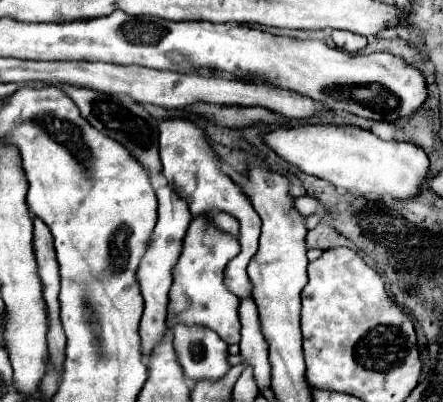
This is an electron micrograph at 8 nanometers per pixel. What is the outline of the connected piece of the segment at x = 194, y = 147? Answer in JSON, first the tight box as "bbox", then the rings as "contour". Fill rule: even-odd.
{"bbox":[158,119,261,297],"contour":[[[165,119],[158,123],[159,131],[159,155],[163,163],[163,177],[167,179],[169,187],[187,201],[191,215],[201,215],[201,213],[211,213],[211,211],[225,211],[233,217],[239,219],[241,223],[241,251],[237,257],[233,257],[227,267],[225,267],[225,283],[227,287],[237,295],[237,297],[251,297],[251,283],[247,277],[247,263],[251,261],[253,253],[257,251],[257,241],[261,233],[261,219],[255,213],[253,205],[249,199],[243,195],[243,191],[219,169],[217,157],[213,155],[209,143],[205,141],[205,135],[201,129],[195,127],[193,121],[189,119]]]}

